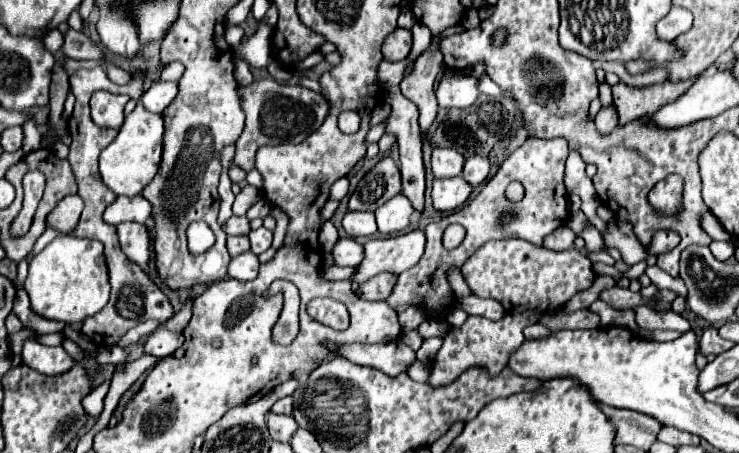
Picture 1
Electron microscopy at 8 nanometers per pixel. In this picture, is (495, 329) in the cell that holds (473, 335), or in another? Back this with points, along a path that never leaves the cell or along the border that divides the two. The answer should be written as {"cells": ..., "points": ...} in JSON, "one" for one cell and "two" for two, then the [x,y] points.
{"cells":"one","points":[[473,328]]}

